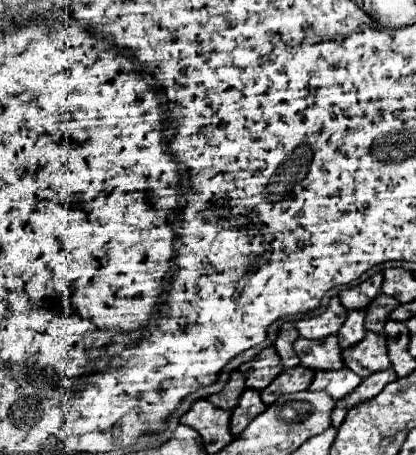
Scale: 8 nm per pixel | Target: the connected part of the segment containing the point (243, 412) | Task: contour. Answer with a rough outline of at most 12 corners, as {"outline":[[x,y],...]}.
{"outline":[[246,388],[232,410],[230,434],[238,436],[264,410],[260,394]]}

